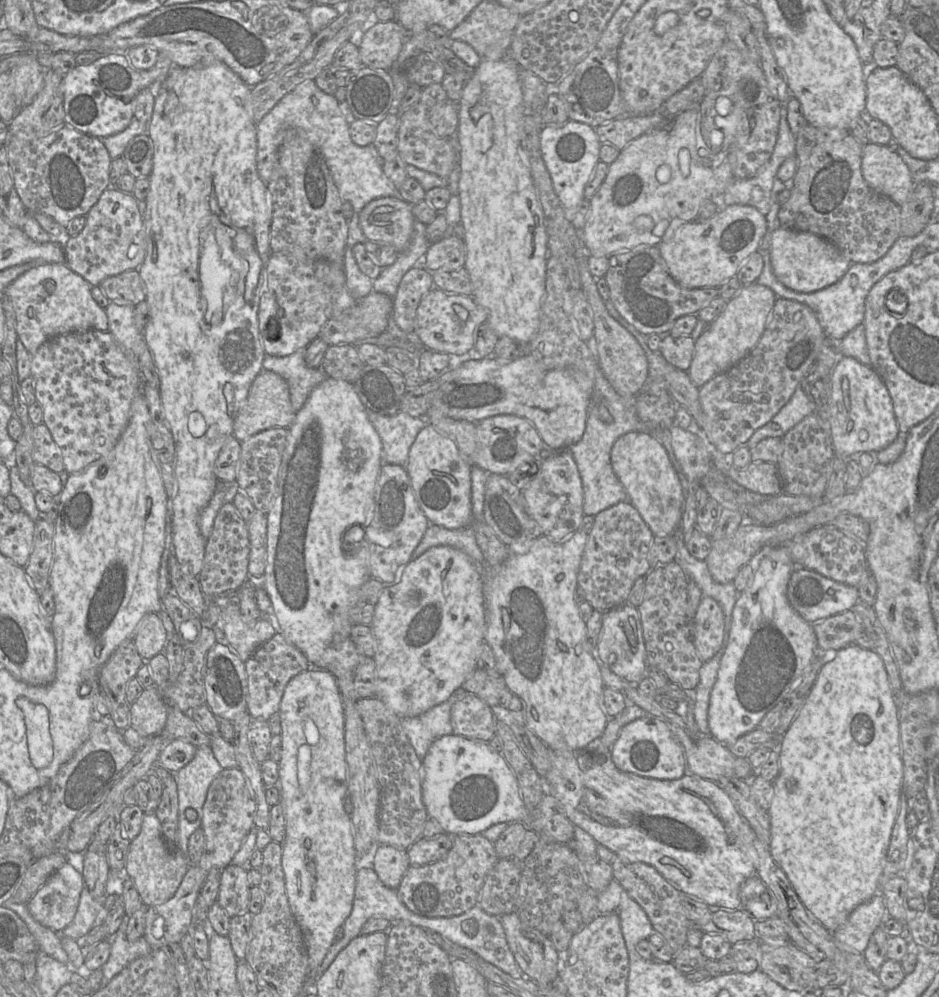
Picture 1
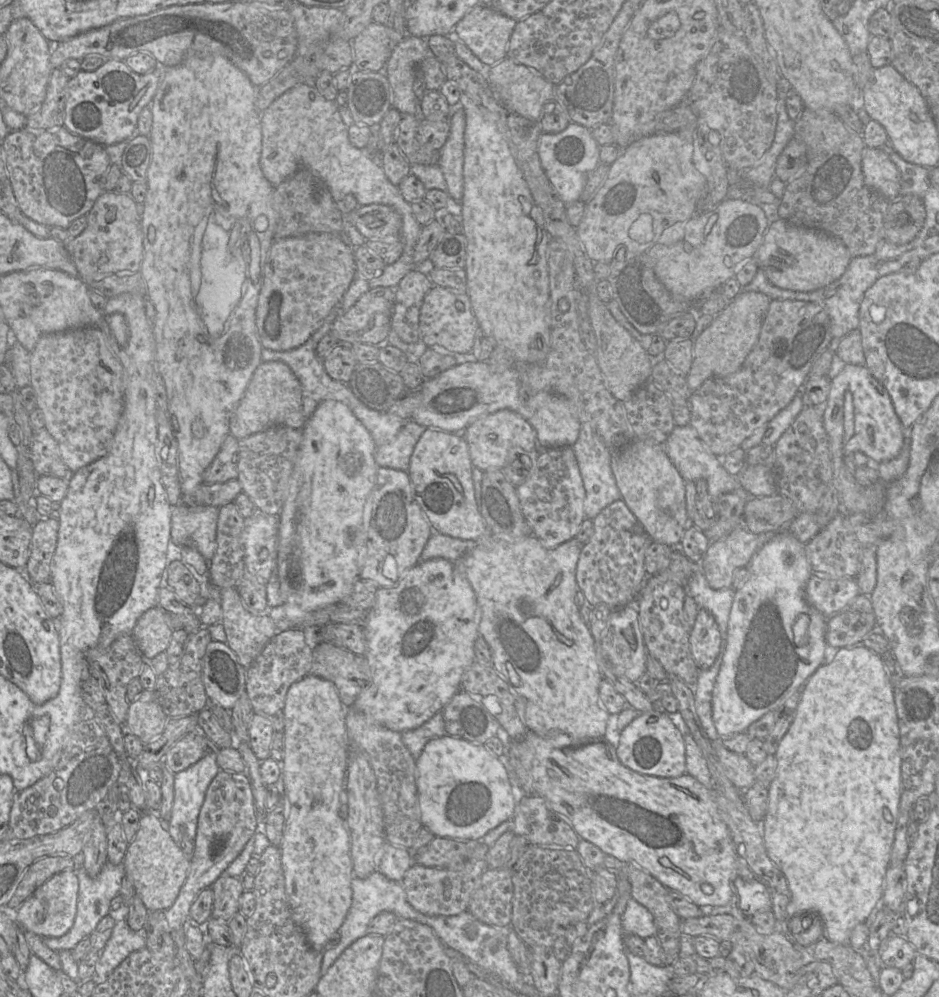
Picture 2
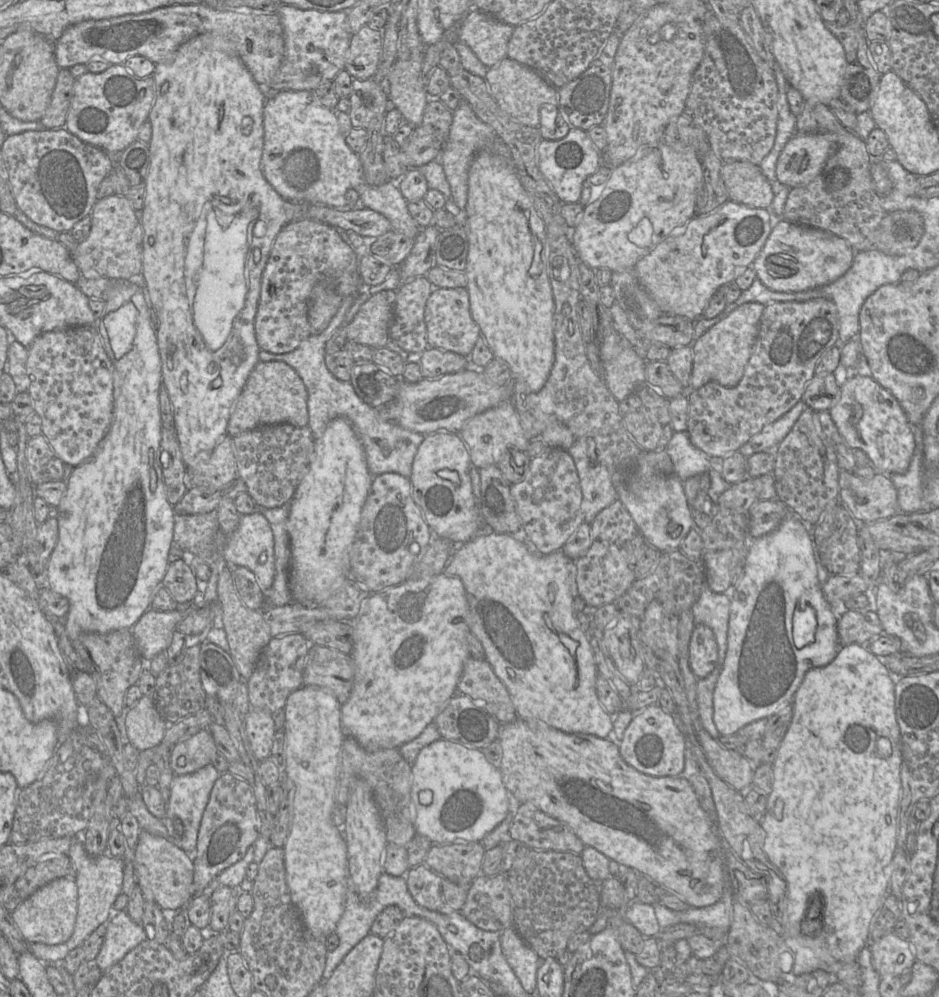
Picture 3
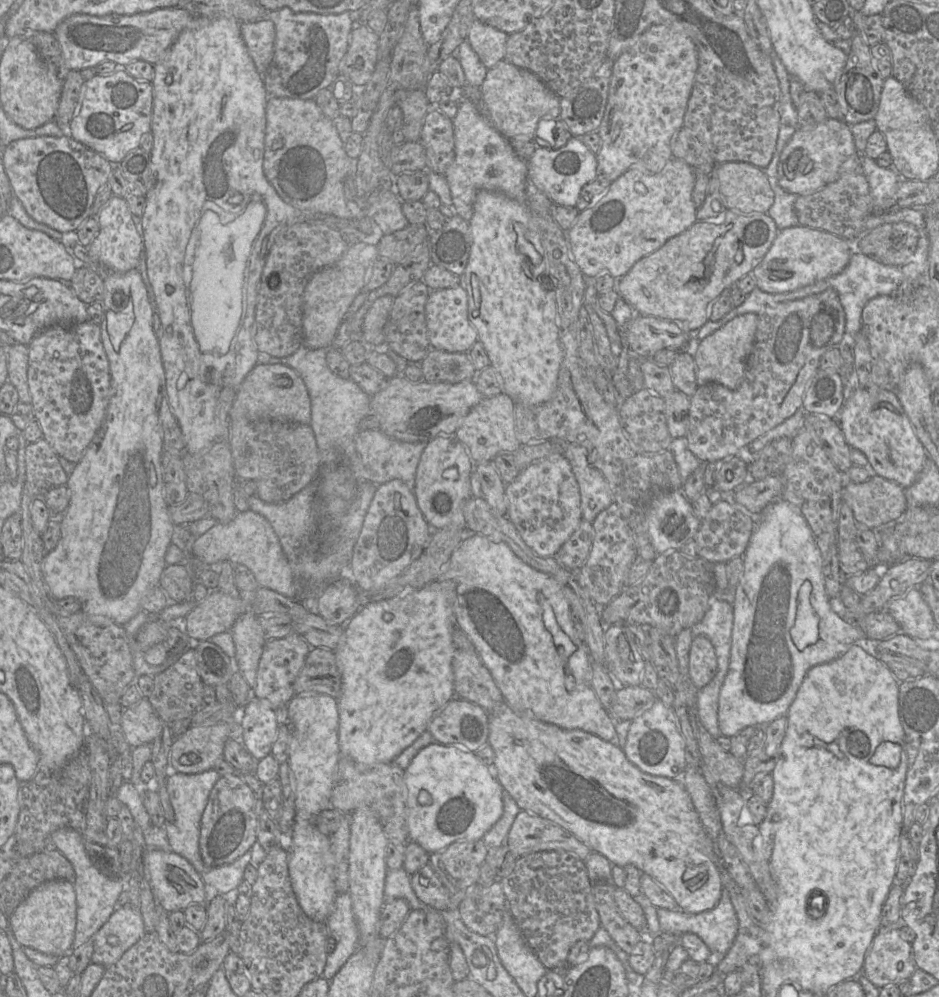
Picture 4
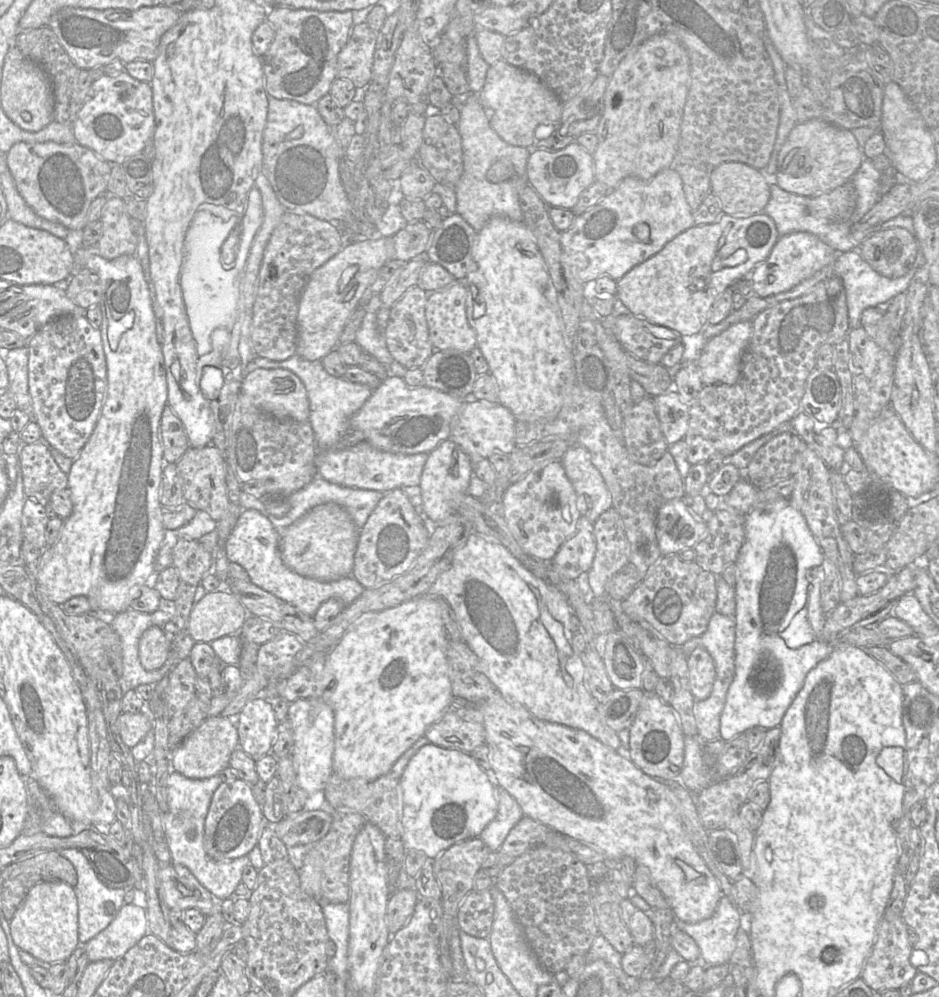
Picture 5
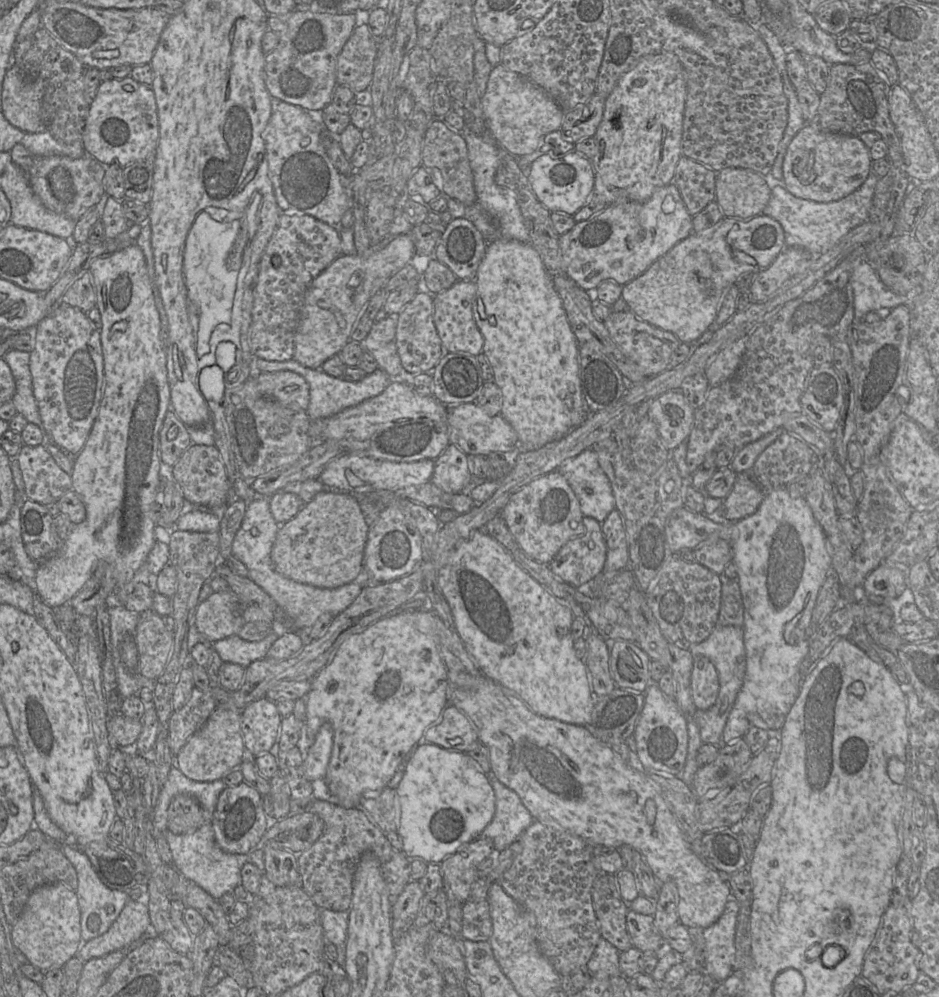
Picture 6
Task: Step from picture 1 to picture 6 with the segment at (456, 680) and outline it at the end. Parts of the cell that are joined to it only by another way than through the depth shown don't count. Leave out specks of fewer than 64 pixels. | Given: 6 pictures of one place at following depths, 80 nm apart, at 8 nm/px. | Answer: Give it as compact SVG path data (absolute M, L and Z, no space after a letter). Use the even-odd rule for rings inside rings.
M400 611L392 613L373 623L360 633L348 637L337 649L332 661L326 665L311 681L310 691L306 695L306 720L302 728L298 748L303 754L303 760L308 749L312 746L315 736L325 722L329 722L333 727L333 748L328 764L326 776L324 778L330 793L335 798L336 805L343 808L357 808L359 798L367 791L378 791L387 786L403 760L407 760L415 747L422 742L427 728L429 728L441 715L448 705L449 680L446 667L442 661L437 645L433 638L420 631L416 627L413 613L420 611Z

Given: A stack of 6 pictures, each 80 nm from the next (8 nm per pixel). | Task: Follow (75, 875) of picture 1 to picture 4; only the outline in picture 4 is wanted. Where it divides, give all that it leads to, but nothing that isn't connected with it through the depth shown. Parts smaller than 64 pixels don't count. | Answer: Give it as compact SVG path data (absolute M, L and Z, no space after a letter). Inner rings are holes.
M50 880L34 888L15 909L9 919L10 928L17 942L23 947L30 947L48 955L62 957L72 955L70 948L73 944L76 929L76 892L74 884L67 880Z

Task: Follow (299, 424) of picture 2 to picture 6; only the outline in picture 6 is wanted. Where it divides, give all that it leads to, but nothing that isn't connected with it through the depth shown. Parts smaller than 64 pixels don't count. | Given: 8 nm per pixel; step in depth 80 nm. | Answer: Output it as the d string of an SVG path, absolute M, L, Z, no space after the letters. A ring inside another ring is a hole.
M264 372L256 376L261 394L274 399L282 406L294 411L306 411L310 402L307 381L299 374L285 372Z

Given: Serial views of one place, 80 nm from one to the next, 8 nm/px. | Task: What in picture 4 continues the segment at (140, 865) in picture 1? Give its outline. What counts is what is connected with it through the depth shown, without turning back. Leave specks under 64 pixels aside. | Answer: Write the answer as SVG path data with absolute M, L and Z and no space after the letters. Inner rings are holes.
M146 847L144 866L150 873L154 897L166 912L184 911L191 904L208 904L212 892L193 865L184 857L174 852L147 849Z

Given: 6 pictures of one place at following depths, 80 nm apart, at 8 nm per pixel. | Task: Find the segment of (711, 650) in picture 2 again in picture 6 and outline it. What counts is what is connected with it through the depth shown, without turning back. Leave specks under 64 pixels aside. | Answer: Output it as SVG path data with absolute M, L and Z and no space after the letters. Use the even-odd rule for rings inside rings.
M702 655L693 657L691 691L696 708L711 708L717 700L719 689L719 676L714 664Z

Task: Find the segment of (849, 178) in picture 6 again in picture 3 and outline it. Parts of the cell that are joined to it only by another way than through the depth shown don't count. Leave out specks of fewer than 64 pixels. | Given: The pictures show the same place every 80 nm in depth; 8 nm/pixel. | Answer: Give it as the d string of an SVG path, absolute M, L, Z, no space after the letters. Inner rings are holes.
M796 133L786 143L776 163L776 178L788 188L809 184L836 151L836 137L829 133Z

